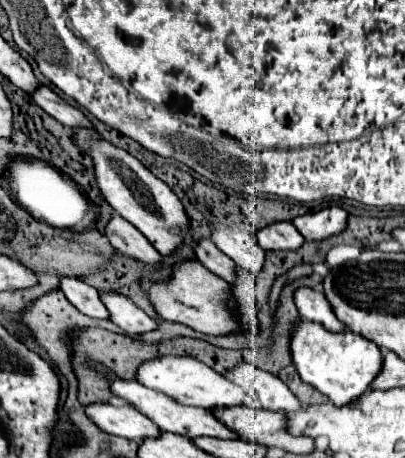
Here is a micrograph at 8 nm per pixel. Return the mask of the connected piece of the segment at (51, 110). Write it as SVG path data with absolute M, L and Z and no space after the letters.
M40 86L40 90L34 92L32 98L34 98L34 102L44 112L48 112L60 124L70 126L70 128L88 128L88 130L94 130L92 122L78 108L70 106L66 100L62 100L58 94L54 94L48 86Z

